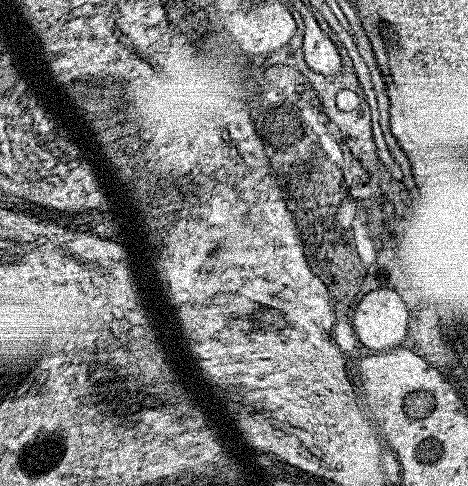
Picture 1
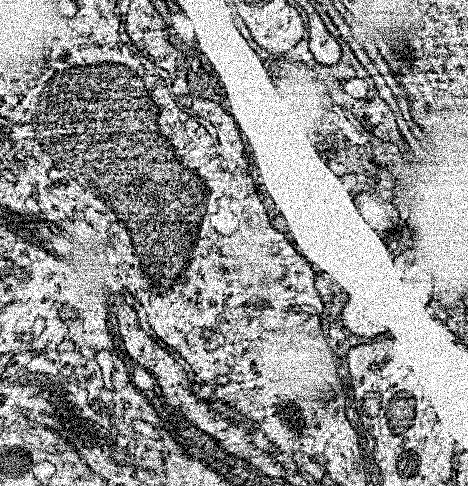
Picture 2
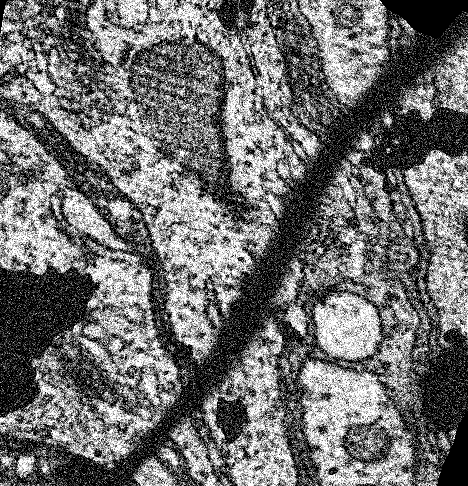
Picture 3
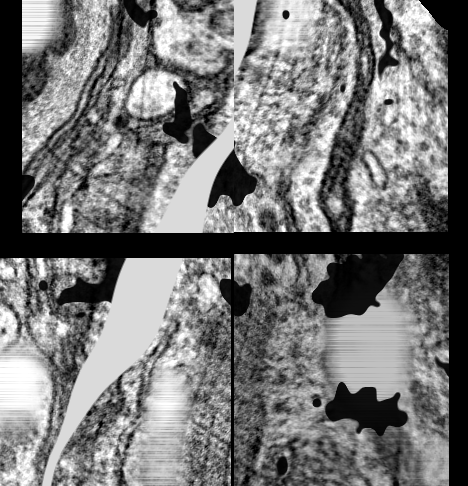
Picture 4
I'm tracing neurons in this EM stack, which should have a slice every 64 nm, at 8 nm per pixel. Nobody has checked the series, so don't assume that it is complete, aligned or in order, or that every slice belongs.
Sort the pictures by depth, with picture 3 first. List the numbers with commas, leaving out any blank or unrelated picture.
3, 1, 4, 2

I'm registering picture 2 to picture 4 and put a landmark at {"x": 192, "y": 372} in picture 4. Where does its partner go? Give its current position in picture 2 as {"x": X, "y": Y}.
{"x": 178, "y": 153}

